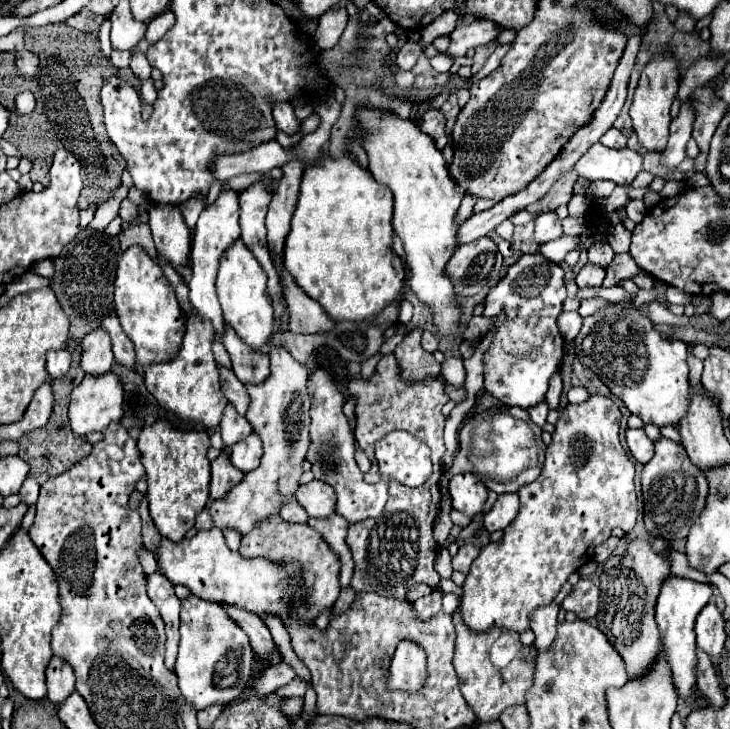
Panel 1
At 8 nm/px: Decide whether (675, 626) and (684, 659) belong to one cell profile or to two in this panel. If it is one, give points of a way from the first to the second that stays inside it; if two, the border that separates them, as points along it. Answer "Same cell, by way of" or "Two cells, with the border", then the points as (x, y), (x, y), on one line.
Same cell, by way of (680, 642)

